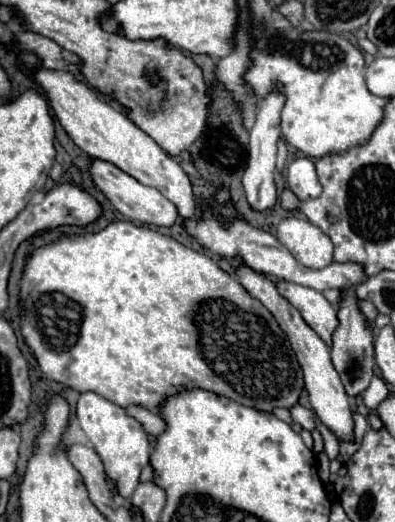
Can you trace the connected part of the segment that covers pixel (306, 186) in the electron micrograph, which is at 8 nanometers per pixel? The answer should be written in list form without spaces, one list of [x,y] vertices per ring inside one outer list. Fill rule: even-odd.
[[[299,157],[287,167],[287,185],[299,199],[313,199],[321,195],[313,161],[307,157]]]

